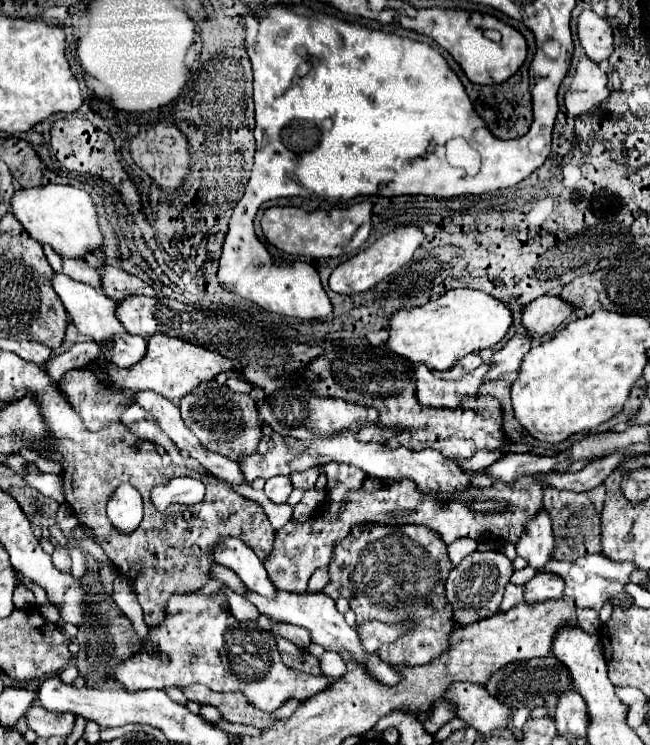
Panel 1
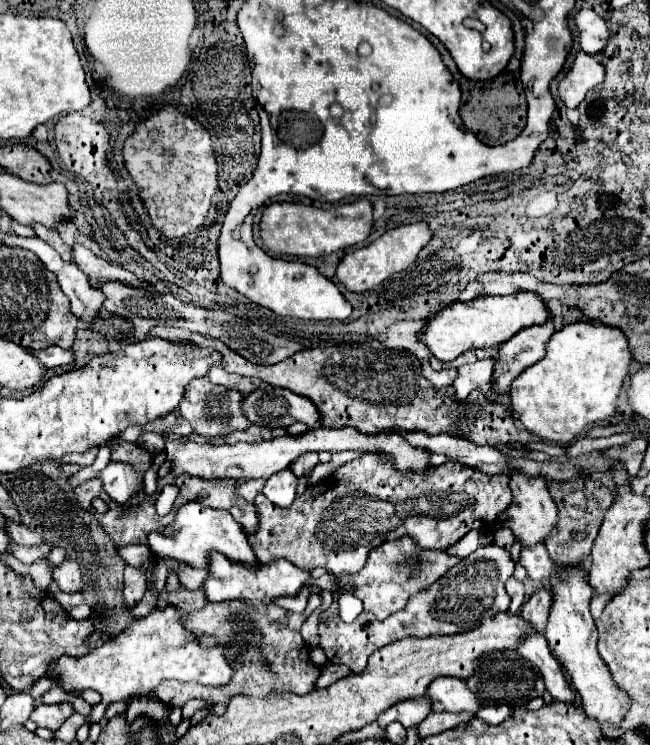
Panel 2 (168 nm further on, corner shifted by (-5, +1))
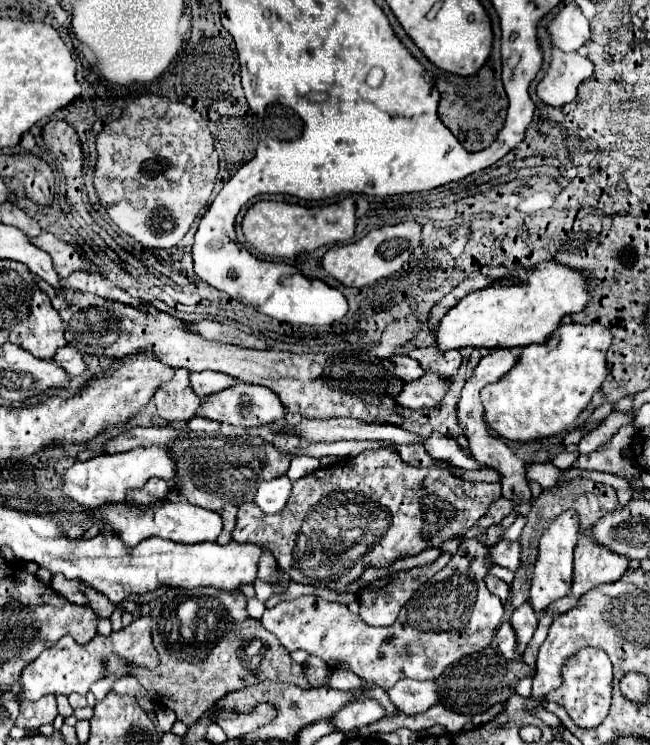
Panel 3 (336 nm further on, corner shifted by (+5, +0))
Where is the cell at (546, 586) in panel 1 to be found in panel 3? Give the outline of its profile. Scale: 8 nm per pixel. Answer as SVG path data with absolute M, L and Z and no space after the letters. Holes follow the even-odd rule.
M526 602L522 606L518 606L514 612L512 612L512 618L510 618L510 624L512 628L518 632L518 648L526 648L526 644L530 642L536 626L538 626L538 618L532 610L532 606Z

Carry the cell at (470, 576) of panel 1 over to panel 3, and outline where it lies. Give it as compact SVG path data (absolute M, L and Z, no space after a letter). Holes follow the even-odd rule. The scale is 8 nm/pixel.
M464 540L458 548L458 552L452 556L446 568L436 572L426 584L422 584L414 596L404 604L400 610L396 622L388 628L374 628L368 626L358 614L352 614L348 606L338 602L328 602L320 596L298 596L294 600L284 600L274 608L268 608L262 614L262 624L268 632L278 636L280 644L284 648L292 650L304 650L310 656L322 658L330 668L344 668L354 672L366 682L374 682L384 690L390 690L398 680L414 678L414 680L434 680L442 676L442 672L462 656L470 652L480 652L486 648L496 630L502 622L502 602L490 590L486 588L484 576L488 574L488 568L494 566L490 560L488 548L482 546L478 540Z

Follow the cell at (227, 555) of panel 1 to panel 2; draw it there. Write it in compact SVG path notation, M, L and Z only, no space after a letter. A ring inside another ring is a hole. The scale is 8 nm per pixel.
M186 503L176 511L176 519L170 527L164 529L164 533L150 533L148 535L148 545L152 553L160 559L172 557L182 563L188 563L190 567L200 567L204 569L208 563L208 553L210 551L220 551L228 559L236 559L246 565L256 565L256 555L252 553L246 533L240 527L240 523L234 521L234 517L228 511L222 509L212 509L204 507L200 503Z

